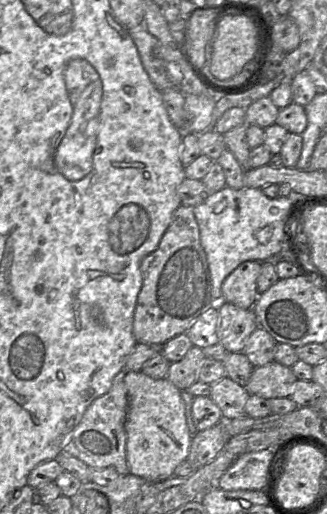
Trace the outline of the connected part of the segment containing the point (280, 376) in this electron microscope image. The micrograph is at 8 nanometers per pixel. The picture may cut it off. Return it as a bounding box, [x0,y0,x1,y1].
[245,360,296,400]

